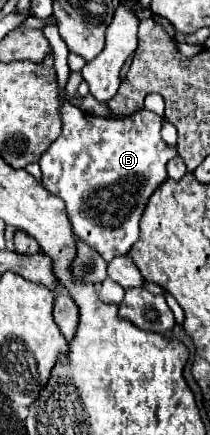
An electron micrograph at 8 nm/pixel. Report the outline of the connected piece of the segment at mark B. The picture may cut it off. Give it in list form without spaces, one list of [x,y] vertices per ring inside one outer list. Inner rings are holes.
[[[63,102],[61,108],[63,132],[41,156],[43,186],[55,196],[63,198],[67,206],[67,216],[73,224],[73,230],[79,240],[85,240],[93,250],[97,250],[107,262],[115,256],[123,256],[139,238],[139,220],[151,198],[151,194],[167,178],[167,162],[177,156],[177,148],[167,146],[161,138],[161,118],[153,112],[141,110],[139,114],[125,120],[107,120],[89,114],[83,114],[79,108]]]

